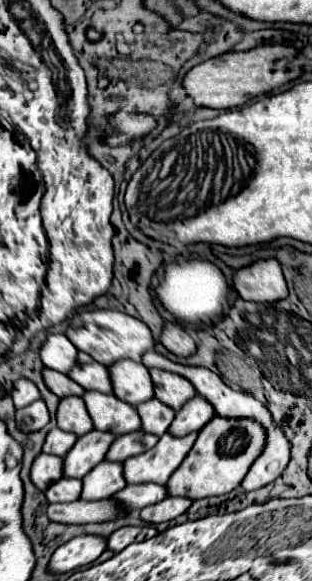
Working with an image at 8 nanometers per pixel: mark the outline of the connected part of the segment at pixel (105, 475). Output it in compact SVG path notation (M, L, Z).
M104 460L86 478L82 478L82 498L84 500L102 500L108 496L114 496L118 490L126 486L126 478L122 474L122 462L110 462Z

